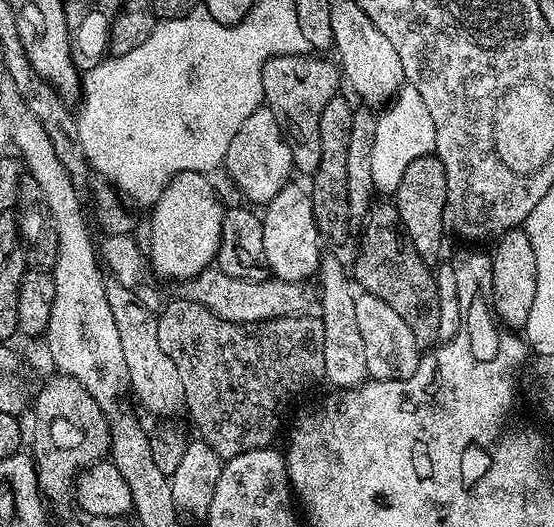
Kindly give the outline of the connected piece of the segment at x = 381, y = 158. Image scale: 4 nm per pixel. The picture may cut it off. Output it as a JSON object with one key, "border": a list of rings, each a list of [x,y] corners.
{"border":[[[403,84],[377,118],[376,139],[372,142],[372,183],[379,194],[393,195],[398,192],[408,163],[434,153],[436,127],[432,127],[432,115],[420,91],[408,84]]]}

